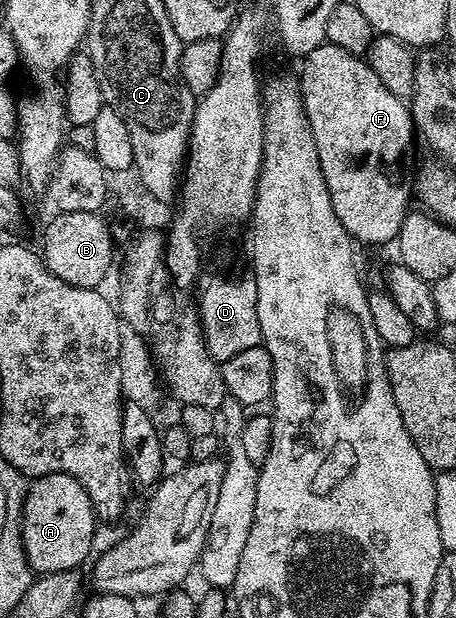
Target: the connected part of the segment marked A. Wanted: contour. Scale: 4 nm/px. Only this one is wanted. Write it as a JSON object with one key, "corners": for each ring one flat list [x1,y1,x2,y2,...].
{"corners":[[49,474,30,481,27,498,23,502,21,531,23,549,31,571,64,572,70,568,78,569,79,563,91,552,91,543,95,540,97,517,91,505,85,486,69,474]]}

